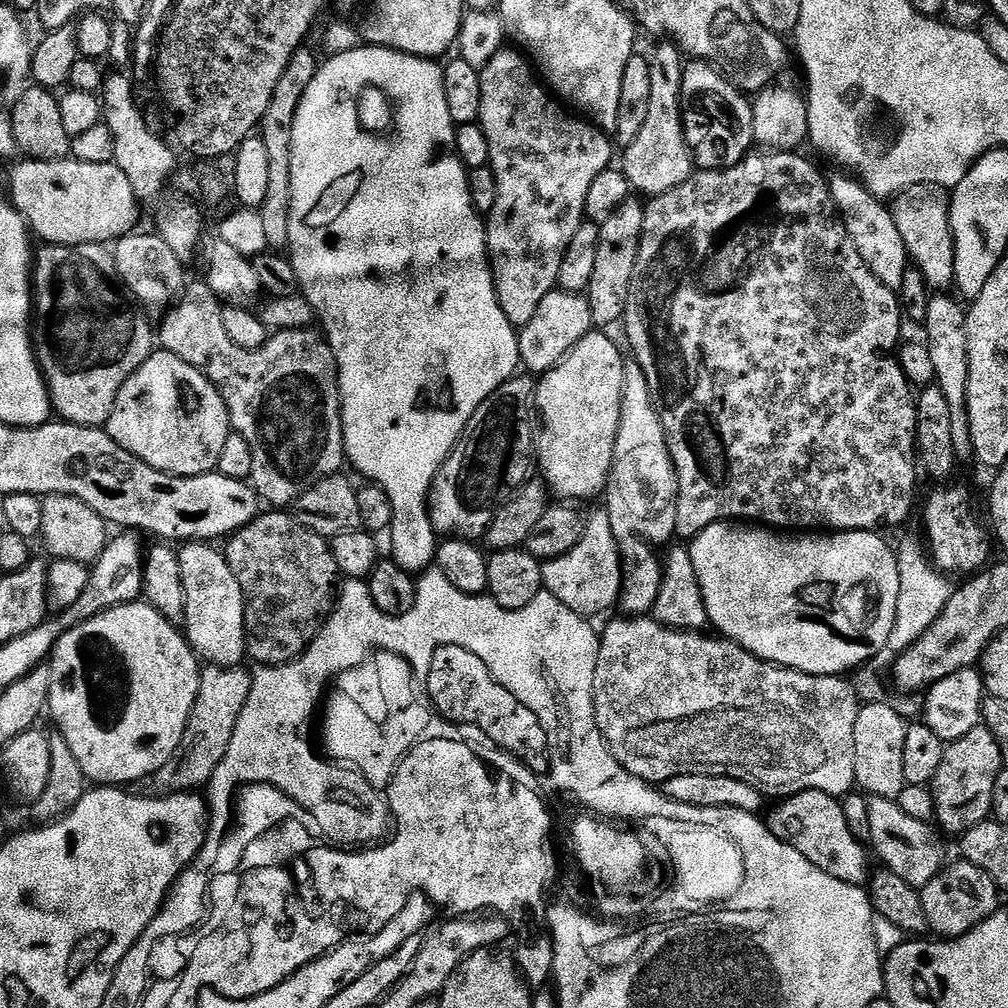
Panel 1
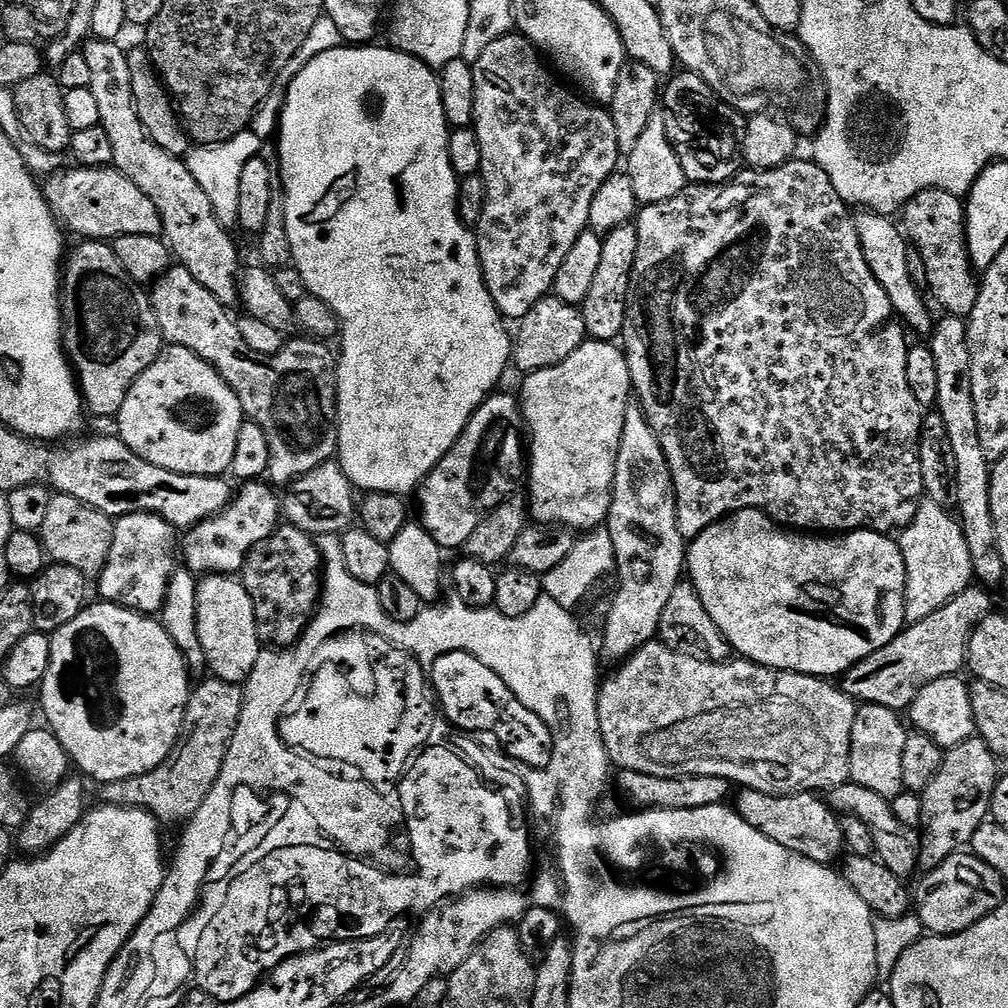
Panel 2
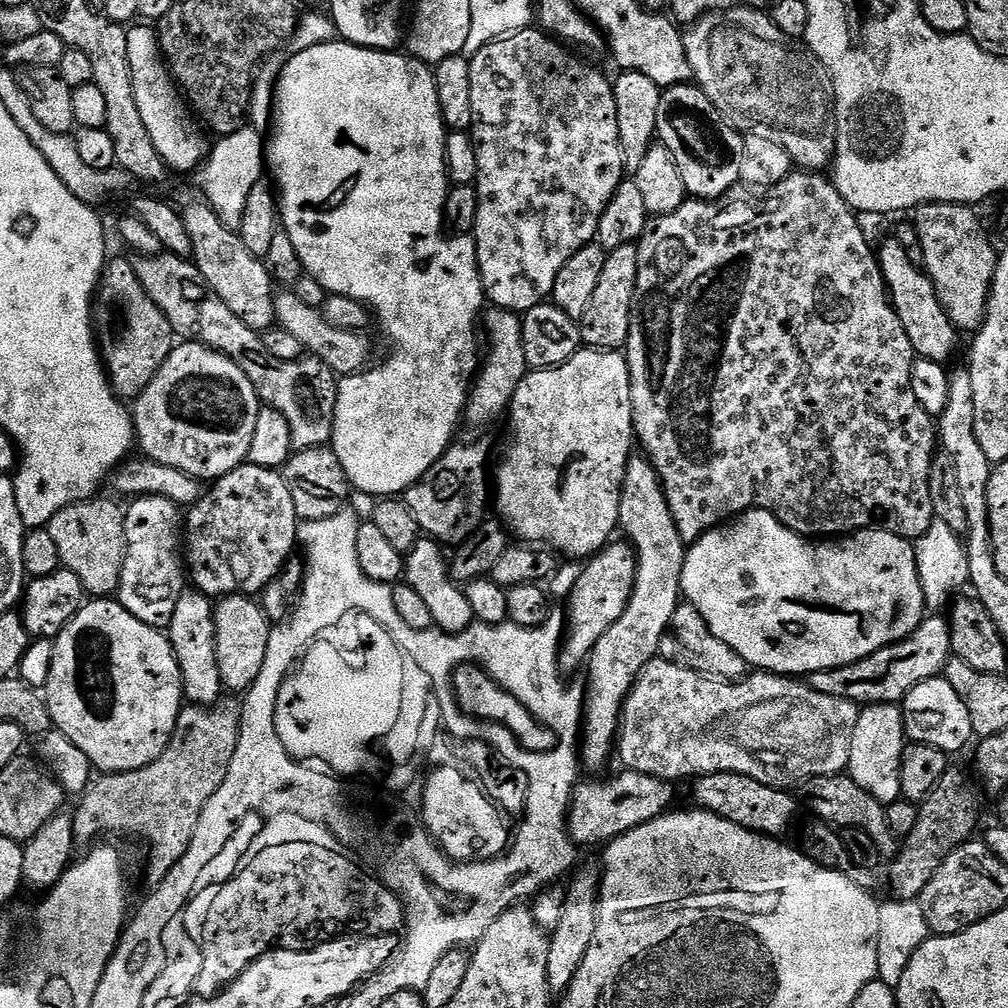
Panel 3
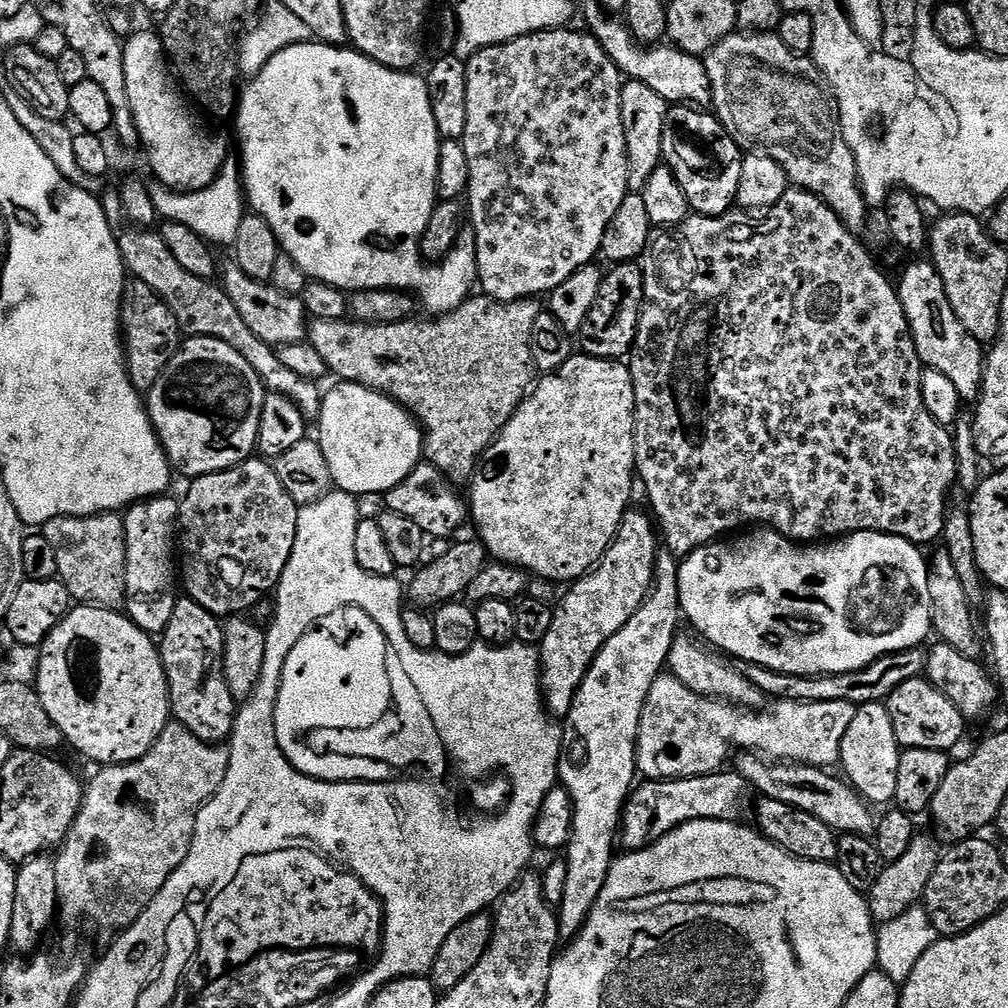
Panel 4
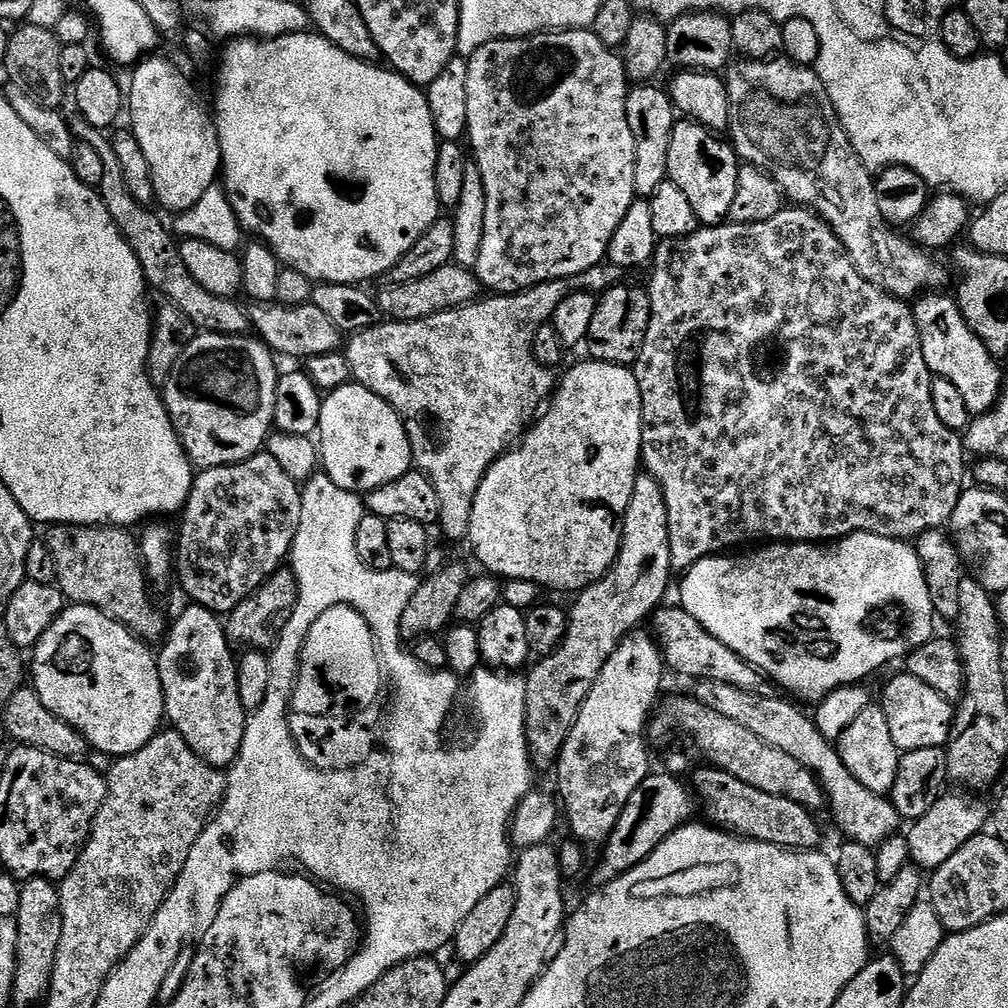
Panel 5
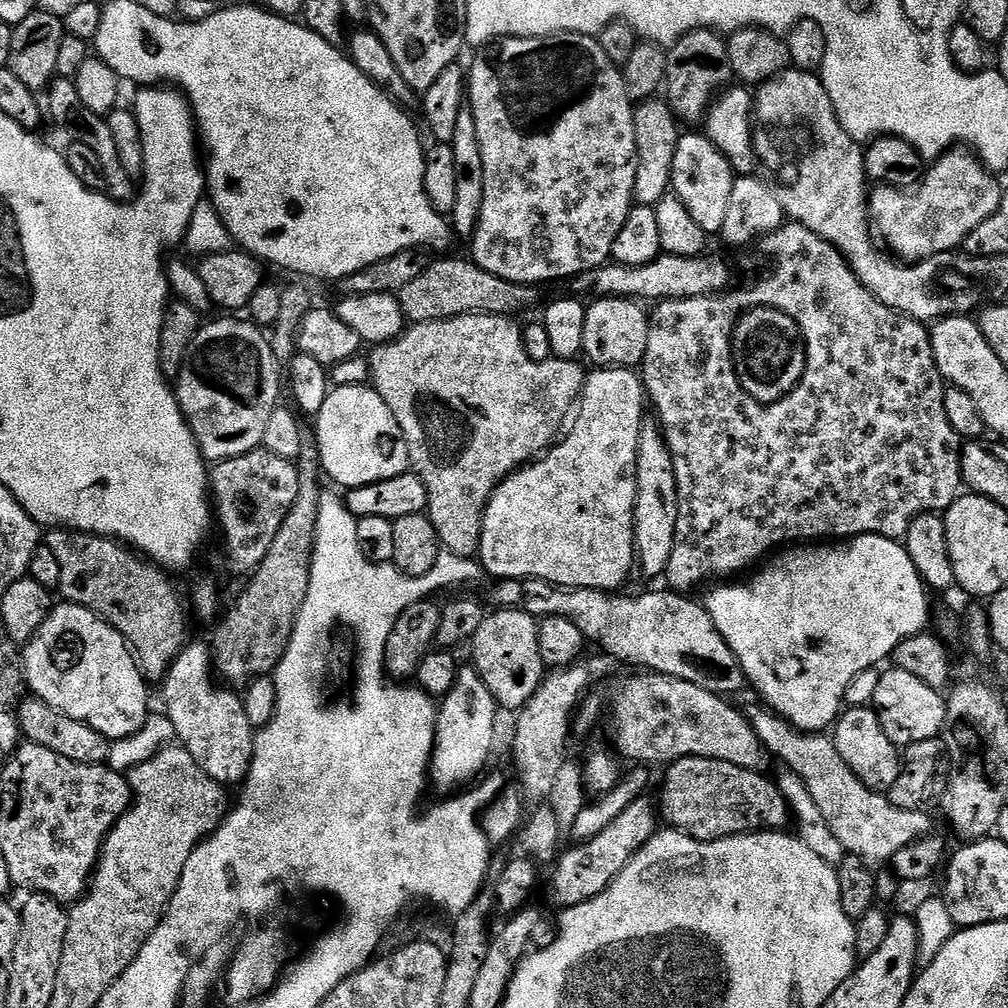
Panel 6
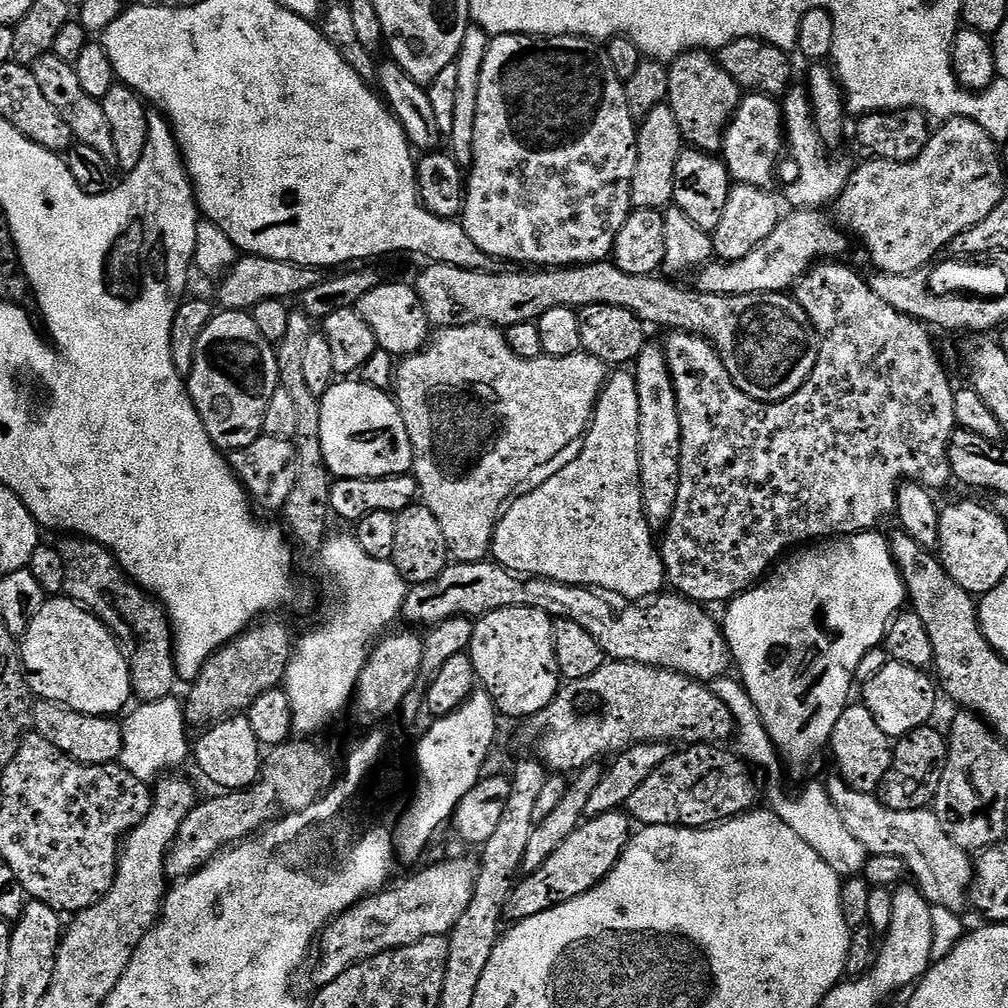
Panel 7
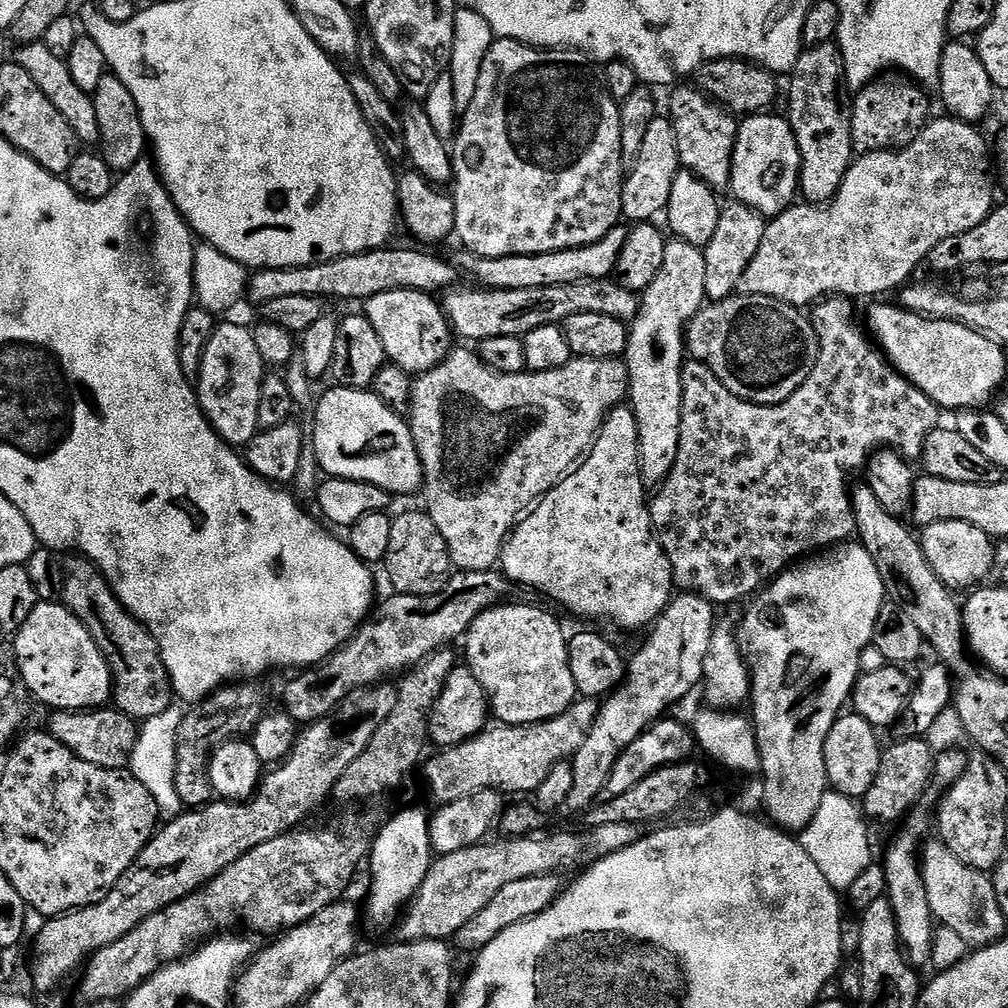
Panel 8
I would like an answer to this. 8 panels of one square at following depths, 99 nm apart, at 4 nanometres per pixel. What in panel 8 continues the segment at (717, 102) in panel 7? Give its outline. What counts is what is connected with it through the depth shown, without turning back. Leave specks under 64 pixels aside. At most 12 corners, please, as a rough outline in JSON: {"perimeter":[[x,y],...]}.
{"perimeter":[[699,88],[671,89],[681,165],[732,183],[737,117]]}

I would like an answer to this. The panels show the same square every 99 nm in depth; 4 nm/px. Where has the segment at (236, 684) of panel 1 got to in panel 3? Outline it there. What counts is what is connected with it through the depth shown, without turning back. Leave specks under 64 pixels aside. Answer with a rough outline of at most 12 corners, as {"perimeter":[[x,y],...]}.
{"perimeter":[[185,706],[150,766],[93,779],[77,841],[137,836],[149,885],[230,770],[240,709]]}

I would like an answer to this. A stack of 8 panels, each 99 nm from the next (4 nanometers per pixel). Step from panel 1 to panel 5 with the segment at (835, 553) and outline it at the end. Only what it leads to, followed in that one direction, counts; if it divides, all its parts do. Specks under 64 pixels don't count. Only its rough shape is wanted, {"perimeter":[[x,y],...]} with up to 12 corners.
{"perimeter":[[911,543],[702,558],[679,607],[797,701],[933,639]]}

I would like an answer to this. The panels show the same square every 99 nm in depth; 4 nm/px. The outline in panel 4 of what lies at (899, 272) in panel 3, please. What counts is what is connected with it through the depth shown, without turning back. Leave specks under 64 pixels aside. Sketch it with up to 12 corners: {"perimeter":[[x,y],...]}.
{"perimeter":[[931,259],[898,279],[925,368],[980,398],[985,345],[958,322]]}

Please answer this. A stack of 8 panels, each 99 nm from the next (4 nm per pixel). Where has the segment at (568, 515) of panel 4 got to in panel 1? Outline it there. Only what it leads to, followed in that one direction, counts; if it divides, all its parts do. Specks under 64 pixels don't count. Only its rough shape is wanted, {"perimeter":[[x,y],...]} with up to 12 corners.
{"perimeter":[[588,332],[539,377],[538,468],[607,489],[624,356]]}

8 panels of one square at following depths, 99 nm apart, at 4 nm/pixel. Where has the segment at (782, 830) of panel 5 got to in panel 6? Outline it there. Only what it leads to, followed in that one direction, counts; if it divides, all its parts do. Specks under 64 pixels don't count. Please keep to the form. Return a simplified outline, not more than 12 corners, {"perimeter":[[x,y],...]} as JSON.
{"perimeter":[[687,756],[658,816],[702,842],[793,823],[775,779]]}

